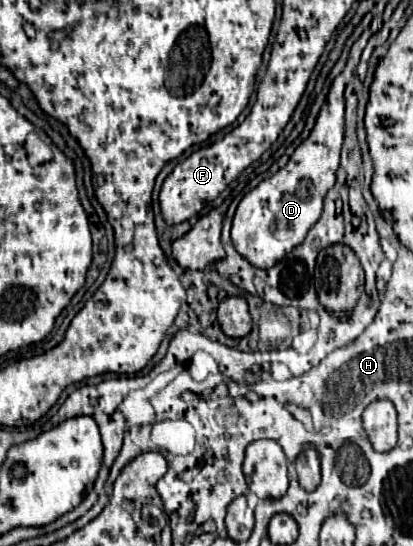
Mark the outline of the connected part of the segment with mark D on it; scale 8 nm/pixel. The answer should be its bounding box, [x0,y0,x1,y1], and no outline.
[231,31,368,269]

